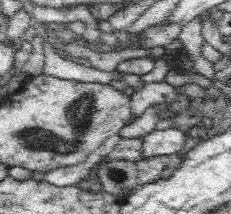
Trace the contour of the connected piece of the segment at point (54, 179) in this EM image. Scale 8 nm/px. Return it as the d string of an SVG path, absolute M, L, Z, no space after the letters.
M114 135L106 139L101 146L97 146L86 161L82 161L79 165L54 168L46 171L44 179L58 187L64 185L80 185L81 183L89 180L95 181L97 169L100 167L103 158L116 147L116 141L121 141L123 137Z

